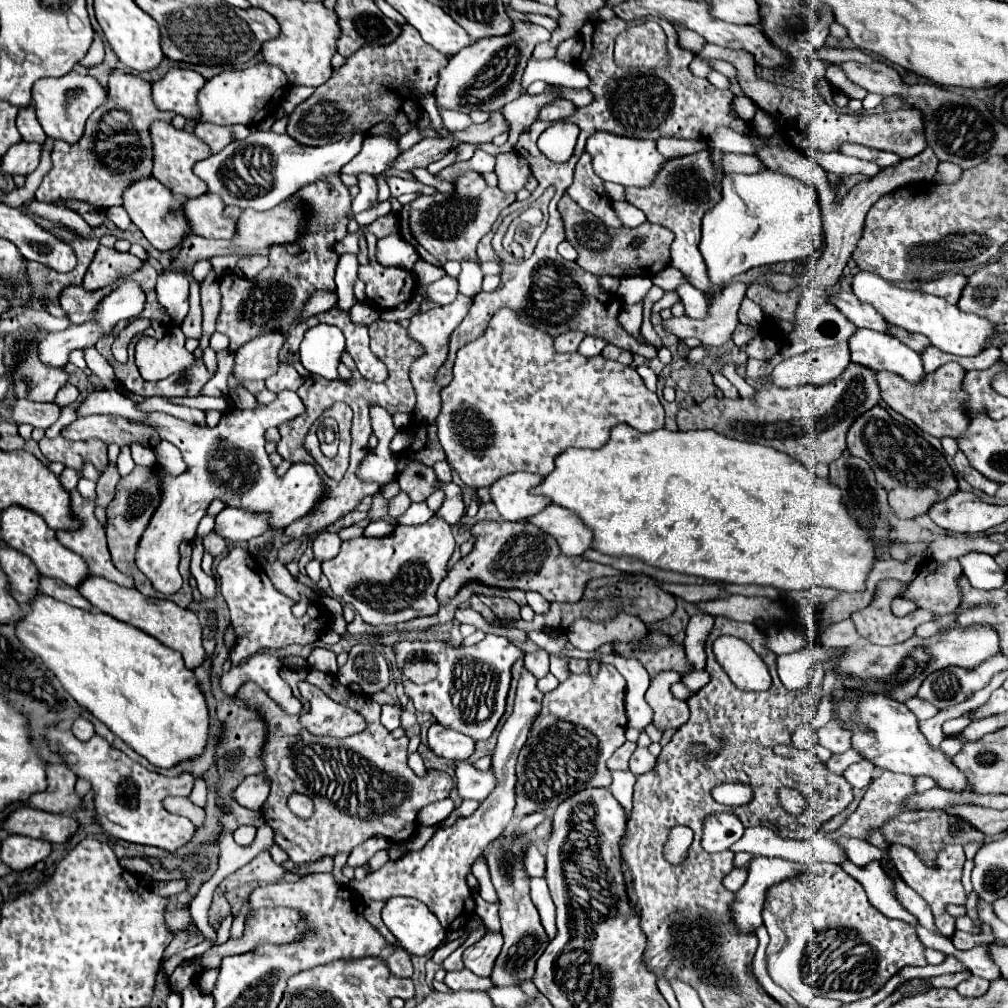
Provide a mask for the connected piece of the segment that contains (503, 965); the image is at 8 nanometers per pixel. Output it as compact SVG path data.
M502 832L502 836L498 836L484 854L490 868L492 884L500 896L500 922L504 936L504 948L492 972L492 980L496 982L496 986L510 986L510 984L518 986L520 982L532 978L536 962L548 944L548 936L540 922L538 910L530 898L530 886L528 886L530 876L524 870L526 846L528 846L526 836L516 836L514 832Z

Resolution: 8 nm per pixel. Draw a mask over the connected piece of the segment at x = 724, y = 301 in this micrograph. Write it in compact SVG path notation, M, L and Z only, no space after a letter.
M730 282L720 294L718 300L712 300L708 316L702 320L694 320L688 316L664 320L662 326L666 332L688 338L694 336L704 346L726 346L732 338L734 328L738 326L738 308L746 296L748 284Z

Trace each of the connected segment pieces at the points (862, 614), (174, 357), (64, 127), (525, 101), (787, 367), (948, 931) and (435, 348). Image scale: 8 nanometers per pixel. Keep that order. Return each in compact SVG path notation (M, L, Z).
M882 580L876 600L868 608L852 614L852 622L864 640L880 646L892 646L914 636L922 622L906 622L906 618L896 618L890 612L892 598L906 586L908 584L900 584L898 580Z
M172 328L162 340L142 336L136 344L136 366L144 380L164 380L170 374L186 370L194 356L184 348L186 336Z
M74 70L60 78L38 80L34 84L34 92L32 92L32 102L36 106L36 114L38 114L38 120L46 132L46 136L50 136L54 140L66 140L70 144L74 144L82 136L88 116L98 106L102 106L106 102L106 98L108 98L108 92L100 86L100 82L96 78L82 76Z
M542 92L540 96L524 94L524 96L520 96L518 100L506 104L500 112L502 112L502 116L506 118L506 122L510 122L510 138L508 138L508 142L500 147L493 145L492 142L484 143L480 144L478 148L494 157L500 153L512 152L512 150L514 150L514 144L518 142L518 136L522 134L522 130L528 128L528 126L536 120L538 110L540 110L546 102L552 102L554 96L556 96L554 92Z
M840 342L832 348L808 350L800 356L782 360L774 372L774 384L780 388L792 388L802 384L826 384L838 378L850 364L848 342Z
M892 844L890 846L890 860L894 862L894 868L898 870L900 878L912 888L916 890L932 908L934 914L934 924L938 928L938 932L946 938L952 938L954 930L956 930L956 918L950 916L946 912L948 904L956 904L956 906L964 906L966 904L966 892L960 884L960 874L962 874L962 866L964 866L964 850L962 846L954 846L954 844L944 844L938 852L938 870L930 870L920 858L918 854L914 854L910 848L902 846L902 844Z
M458 294L452 304L430 308L428 312L422 312L422 314L418 314L418 316L414 316L414 318L410 320L408 332L410 332L410 336L412 336L416 342L420 342L422 348L424 348L424 354L412 364L409 372L416 393L416 410L414 410L416 420L434 422L436 416L438 416L442 386L438 386L438 384L434 382L434 380L436 380L436 372L438 372L438 368L446 362L450 334L452 334L454 328L464 320L464 316L468 314L470 306L472 306L472 298L468 298L468 296L464 296L464 294Z

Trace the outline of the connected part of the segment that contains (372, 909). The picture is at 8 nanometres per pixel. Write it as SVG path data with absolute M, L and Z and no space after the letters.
M372 900L372 902L368 902L368 906L366 906L366 910L364 910L366 920L368 920L374 928L384 926L384 924L382 924L382 918L380 918L380 912L382 912L384 904L386 904L384 900Z

